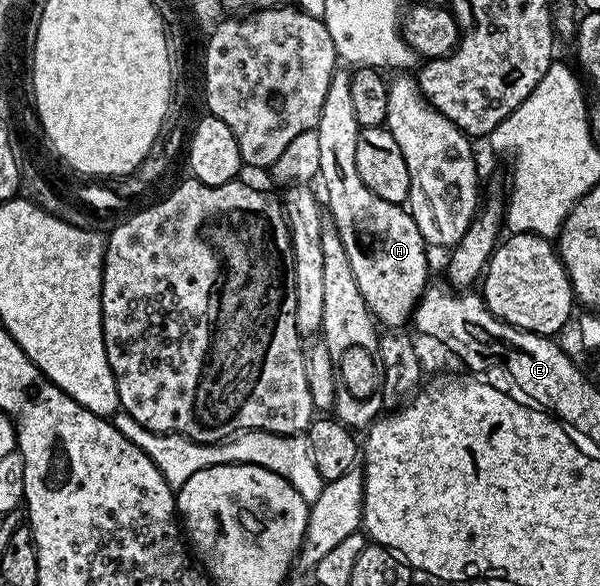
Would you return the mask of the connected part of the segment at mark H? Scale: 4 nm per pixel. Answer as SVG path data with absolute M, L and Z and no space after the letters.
M337 69L330 77L326 101L322 101L322 117L315 130L319 146L318 182L328 194L326 211L331 226L335 227L338 237L342 237L350 269L354 269L354 281L358 281L358 289L373 320L380 325L385 323L388 326L385 328L400 329L411 320L416 304L430 283L426 244L409 211L399 203L382 201L382 197L366 189L362 177L358 177L354 145L358 143L360 129L350 98L350 74Z

